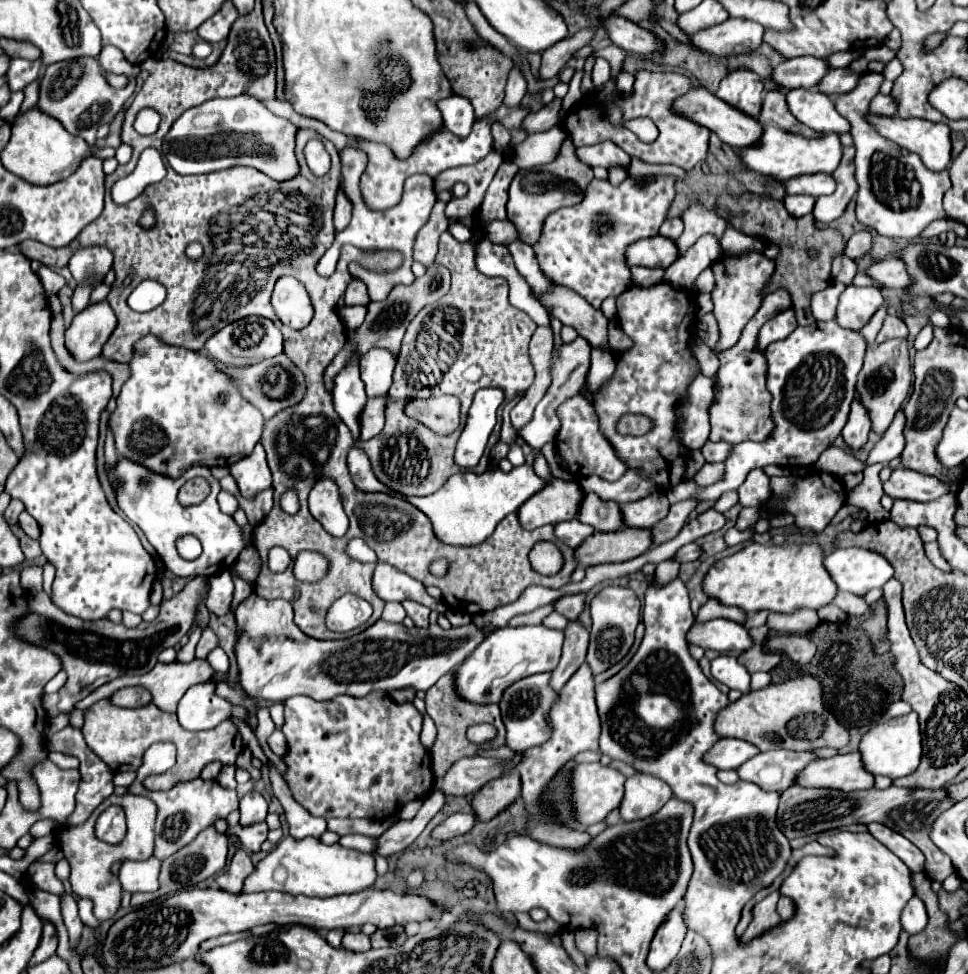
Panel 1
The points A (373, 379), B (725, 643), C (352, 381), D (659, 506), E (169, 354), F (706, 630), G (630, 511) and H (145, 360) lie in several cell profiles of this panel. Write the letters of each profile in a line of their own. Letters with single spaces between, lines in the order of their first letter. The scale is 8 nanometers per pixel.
A
B F
C
D G
E H

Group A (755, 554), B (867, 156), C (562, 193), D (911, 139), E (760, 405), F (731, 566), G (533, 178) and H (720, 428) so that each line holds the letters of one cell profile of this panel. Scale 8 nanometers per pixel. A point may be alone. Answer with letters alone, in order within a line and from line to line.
A F
B
C G
D
E H

